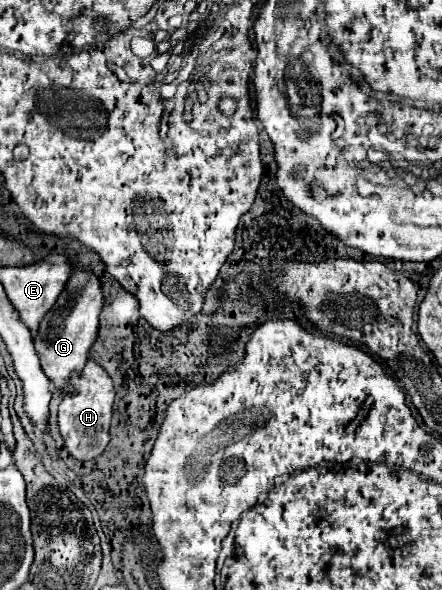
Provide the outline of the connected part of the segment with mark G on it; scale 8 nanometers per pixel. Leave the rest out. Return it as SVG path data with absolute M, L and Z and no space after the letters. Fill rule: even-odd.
M74 272L52 310L40 322L38 336L34 338L34 348L40 356L44 374L54 382L56 388L66 390L70 374L80 372L84 368L84 362L90 354L90 346L98 332L98 316L102 310L102 302L104 298L100 290L100 278L92 272Z

